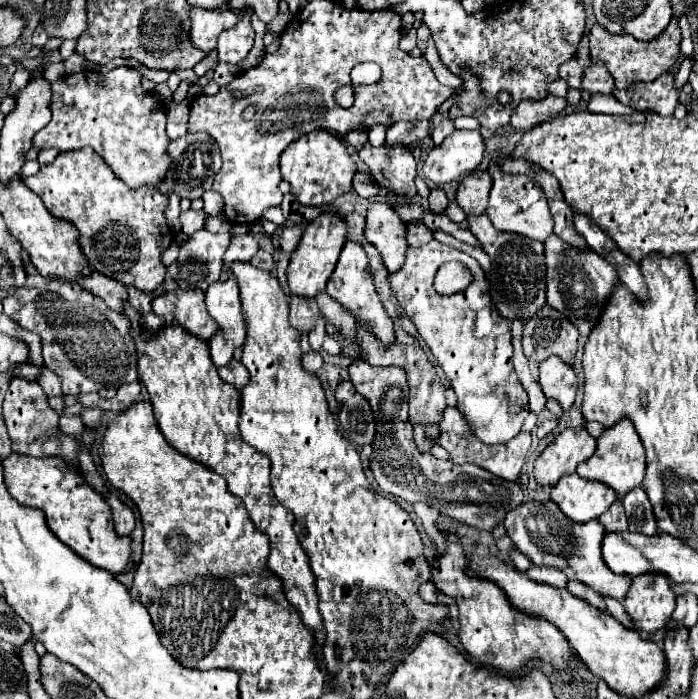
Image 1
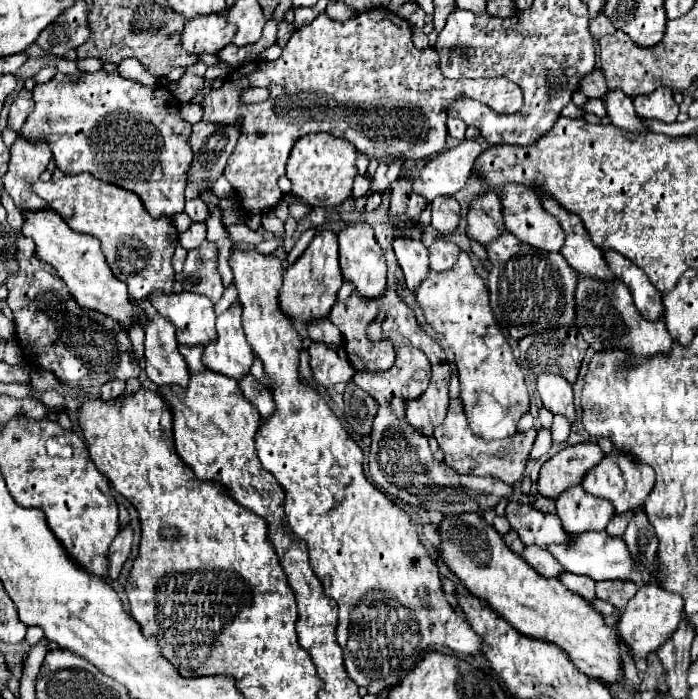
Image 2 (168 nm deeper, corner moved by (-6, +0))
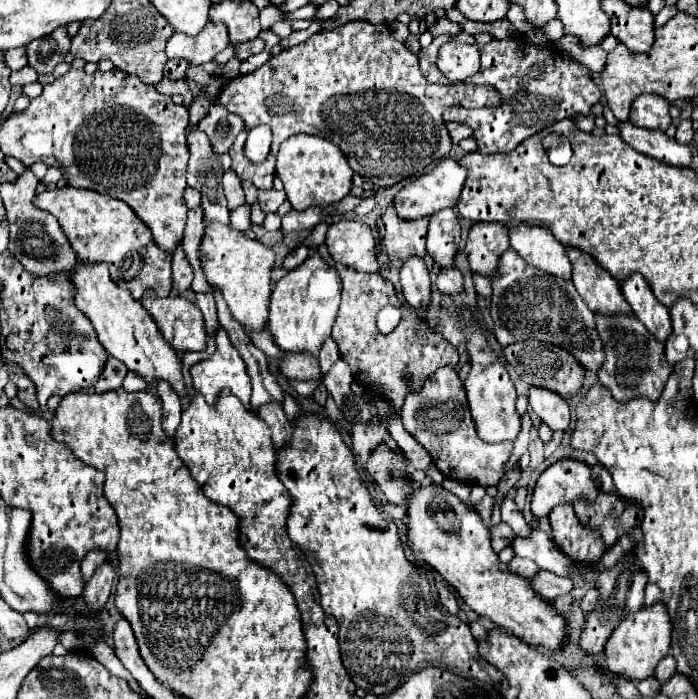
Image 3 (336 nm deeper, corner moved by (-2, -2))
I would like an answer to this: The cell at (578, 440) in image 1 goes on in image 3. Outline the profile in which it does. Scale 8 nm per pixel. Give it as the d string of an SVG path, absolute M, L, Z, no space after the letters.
M570 458L560 460L538 478L532 492L532 514L548 516L556 504L572 504L578 498L594 502L598 492L590 466Z

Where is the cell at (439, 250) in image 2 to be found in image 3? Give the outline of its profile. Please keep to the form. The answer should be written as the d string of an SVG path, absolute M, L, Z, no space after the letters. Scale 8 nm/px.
M454 268L454 270L440 270L438 278L436 278L436 286L438 286L438 290L442 294L448 294L448 296L462 294L464 284L462 284L460 270L458 268Z

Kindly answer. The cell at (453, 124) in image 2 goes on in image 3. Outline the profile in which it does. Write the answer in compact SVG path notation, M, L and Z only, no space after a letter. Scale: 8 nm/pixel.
M450 122L450 124L448 124L448 132L450 132L450 138L452 138L454 144L458 144L460 140L472 136L470 126L466 126L466 124L456 124L456 122Z

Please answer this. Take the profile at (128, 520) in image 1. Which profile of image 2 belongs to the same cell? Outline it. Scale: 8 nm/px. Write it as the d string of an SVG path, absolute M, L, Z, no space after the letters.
M128 524L128 526L120 528L120 532L114 538L114 542L110 546L110 552L108 552L108 560L110 560L110 580L116 580L118 578L120 570L122 570L122 564L124 564L124 560L130 554L132 542L134 542L134 530Z

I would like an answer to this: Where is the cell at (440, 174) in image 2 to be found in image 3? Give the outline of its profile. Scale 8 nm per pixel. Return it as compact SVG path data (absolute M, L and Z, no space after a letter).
M446 158L442 160L432 172L418 176L416 180L412 180L408 186L404 186L392 200L398 218L402 220L418 220L424 216L432 216L442 208L454 208L458 198L460 198L460 190L464 186L466 180L466 168L458 166L458 160L454 158Z

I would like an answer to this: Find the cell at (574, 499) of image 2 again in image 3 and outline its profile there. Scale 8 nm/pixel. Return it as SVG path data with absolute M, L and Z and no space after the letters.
M556 506L548 518L552 540L566 556L582 566L596 566L600 562L604 550L598 546L598 538L594 538L590 530L582 530L582 526L578 526L572 506Z

